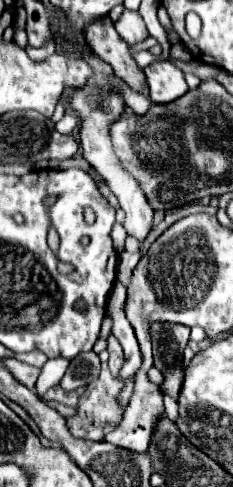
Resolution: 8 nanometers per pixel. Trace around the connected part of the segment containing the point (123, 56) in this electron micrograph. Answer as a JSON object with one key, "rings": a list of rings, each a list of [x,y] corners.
{"rings":[[[108,16],[96,18],[86,24],[86,42],[94,54],[114,68],[114,74],[120,76],[132,90],[140,90],[144,84],[144,72],[128,54],[128,44],[120,38],[114,28],[114,22]]]}

